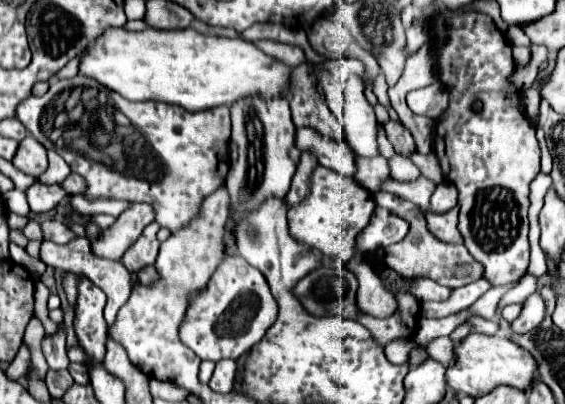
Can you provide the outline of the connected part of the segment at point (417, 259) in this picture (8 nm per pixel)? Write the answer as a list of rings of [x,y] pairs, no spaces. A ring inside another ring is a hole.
[[[375,192],[375,204],[389,208],[391,212],[395,212],[397,216],[401,216],[409,222],[409,232],[407,232],[405,240],[385,248],[385,264],[391,270],[395,270],[401,276],[427,276],[427,278],[435,280],[437,284],[443,284],[451,290],[471,284],[481,278],[483,268],[477,260],[473,260],[473,256],[467,252],[465,244],[441,244],[441,240],[437,240],[429,232],[429,228],[425,224],[425,216],[421,216],[417,206],[413,206],[407,200],[401,200],[399,196],[393,196],[389,192]]]

